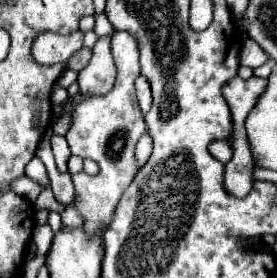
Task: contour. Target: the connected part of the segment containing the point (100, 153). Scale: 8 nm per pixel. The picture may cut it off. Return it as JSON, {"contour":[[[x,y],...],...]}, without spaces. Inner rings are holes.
{"contour":[[[114,32],[112,54],[114,54],[114,62],[118,68],[118,78],[116,78],[114,88],[106,96],[94,96],[92,100],[82,102],[74,110],[74,122],[72,122],[70,132],[66,134],[72,154],[90,158],[100,166],[100,172],[96,176],[88,176],[84,172],[78,172],[72,176],[74,188],[78,194],[76,206],[84,218],[84,224],[86,224],[84,228],[90,234],[108,228],[112,220],[112,212],[122,192],[134,180],[134,174],[138,172],[134,164],[134,146],[146,130],[144,116],[140,112],[136,92],[134,92],[134,80],[140,76],[138,40],[134,40],[130,32]]]}

